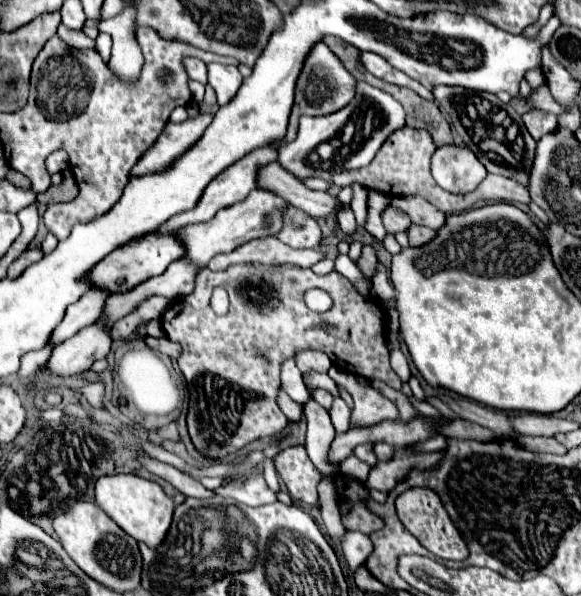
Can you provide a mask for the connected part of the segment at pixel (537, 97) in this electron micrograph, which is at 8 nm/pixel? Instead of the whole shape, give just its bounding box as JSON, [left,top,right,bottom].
[525,84,563,115]

